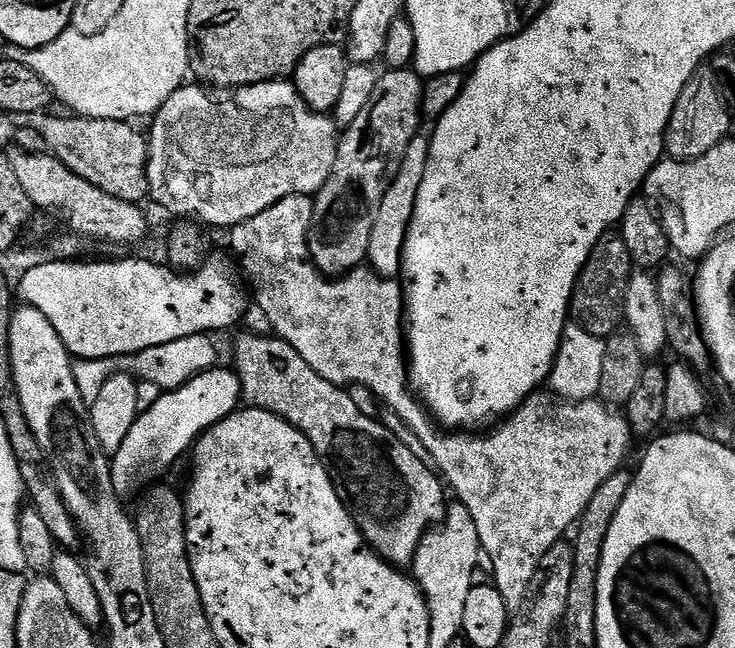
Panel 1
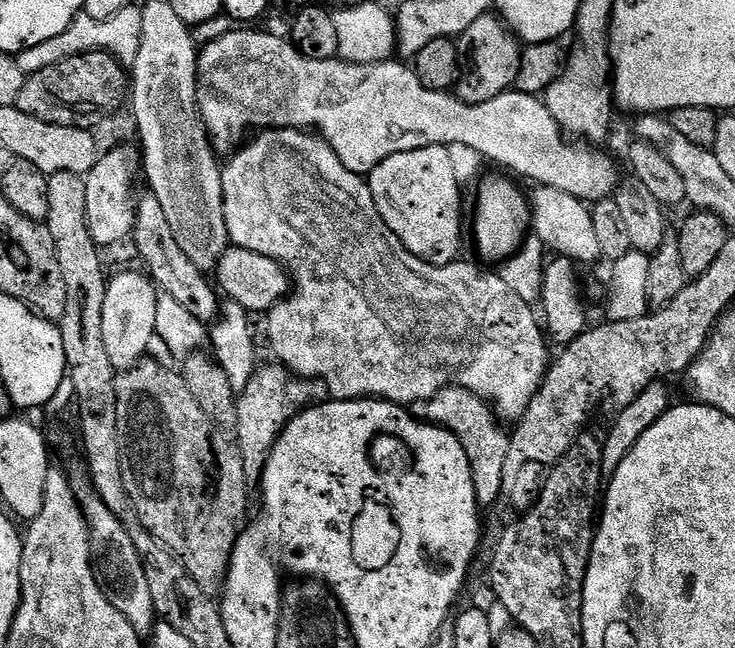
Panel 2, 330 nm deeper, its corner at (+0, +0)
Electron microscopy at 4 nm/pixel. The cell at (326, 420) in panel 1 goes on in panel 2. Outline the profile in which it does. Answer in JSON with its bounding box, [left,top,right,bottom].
[131,194,217,322]

